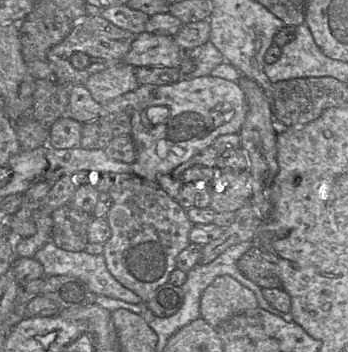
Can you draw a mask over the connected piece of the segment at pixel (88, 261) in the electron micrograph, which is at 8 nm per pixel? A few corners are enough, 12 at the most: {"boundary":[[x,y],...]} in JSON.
{"boundary":[[48,241],[35,253],[46,277],[73,276],[97,296],[141,304],[107,269],[103,254]]}

